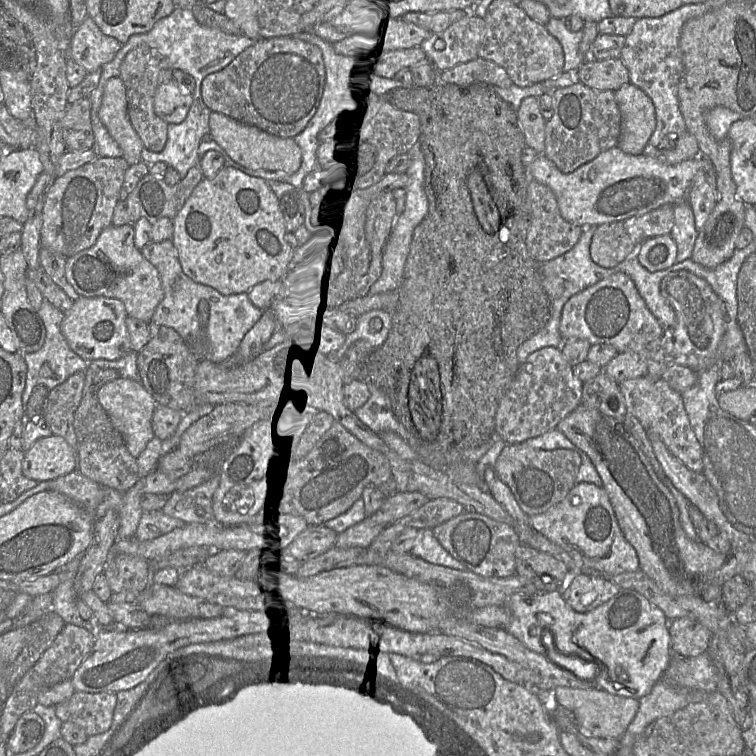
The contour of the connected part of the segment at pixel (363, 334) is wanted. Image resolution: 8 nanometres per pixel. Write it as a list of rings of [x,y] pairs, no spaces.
[[[371,310],[357,318],[356,329],[346,336],[343,346],[336,352],[334,359],[339,362],[347,350],[357,341],[366,340],[374,348],[380,347],[391,329],[391,315],[385,310]]]

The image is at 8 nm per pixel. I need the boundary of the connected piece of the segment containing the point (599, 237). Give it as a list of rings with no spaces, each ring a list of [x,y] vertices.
[[[623,221],[595,227],[590,244],[591,259],[604,268],[612,268],[636,252],[638,245],[629,237]]]

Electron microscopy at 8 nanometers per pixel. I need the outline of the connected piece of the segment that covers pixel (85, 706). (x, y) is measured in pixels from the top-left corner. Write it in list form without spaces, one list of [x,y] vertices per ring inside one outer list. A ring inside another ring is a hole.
[[[75,691],[70,699],[55,706],[55,713],[62,722],[73,722],[93,736],[110,727],[116,703],[115,692]]]

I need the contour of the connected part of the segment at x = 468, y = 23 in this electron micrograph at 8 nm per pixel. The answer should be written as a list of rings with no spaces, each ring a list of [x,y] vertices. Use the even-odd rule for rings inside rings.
[[[469,12],[439,33],[430,34],[419,45],[434,68],[443,72],[478,58],[478,49],[484,35],[484,19]],[[441,39],[445,47],[436,51],[433,43]]]

